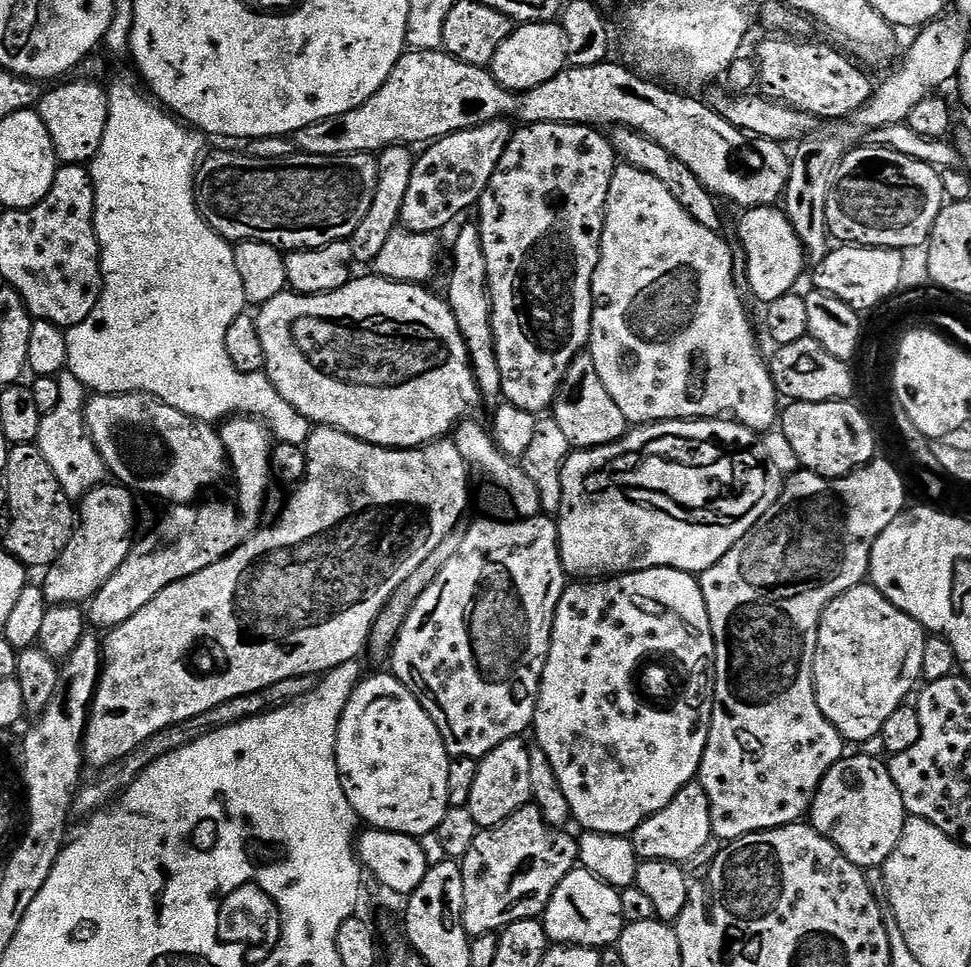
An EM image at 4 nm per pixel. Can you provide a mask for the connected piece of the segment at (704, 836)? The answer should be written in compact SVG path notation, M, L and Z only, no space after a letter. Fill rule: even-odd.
M698 782L682 786L678 794L670 802L670 806L662 806L658 814L646 818L642 826L638 826L630 837L636 855L641 861L671 860L685 862L692 860L713 839L712 819L710 818L710 798L706 798L706 790Z

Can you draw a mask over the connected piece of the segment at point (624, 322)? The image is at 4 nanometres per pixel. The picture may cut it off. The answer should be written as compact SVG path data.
M621 163L612 175L610 190L604 207L604 229L600 239L600 261L594 270L592 279L592 338L590 355L594 362L594 370L598 370L598 378L602 378L602 386L606 386L606 394L614 398L618 410L628 420L629 425L659 424L661 422L683 422L685 420L719 420L731 418L737 424L745 424L750 431L764 434L768 427L778 420L778 393L772 381L772 370L766 356L760 353L760 344L756 341L756 332L748 321L748 312L744 309L745 297L735 288L731 277L731 250L728 248L720 232L706 230L706 226L698 226L678 202L654 178L654 174L646 174L634 166Z

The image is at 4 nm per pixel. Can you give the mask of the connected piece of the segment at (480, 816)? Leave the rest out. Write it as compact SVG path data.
M523 739L502 742L490 754L478 763L478 778L474 778L474 790L470 790L470 798L466 807L474 814L474 822L480 828L493 828L502 823L510 814L524 808L532 800L530 786L530 754L529 745Z

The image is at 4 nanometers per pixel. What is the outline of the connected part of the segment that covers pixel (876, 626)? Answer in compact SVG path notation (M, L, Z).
M865 582L856 584L850 590L846 590L838 598L834 598L824 607L824 613L820 619L820 629L818 630L818 642L816 643L816 657L814 658L814 690L816 691L816 701L818 702L818 710L822 710L822 714L830 723L836 727L840 735L845 741L856 744L864 744L867 740L876 740L879 737L882 726L886 726L886 718L890 718L890 714L894 714L894 710L898 710L900 705L909 699L908 695L921 683L922 680L922 654L926 650L926 642L928 636L924 628L914 618L910 618L910 614L906 614L902 610L898 610L898 606L894 606L888 599L880 593L880 591L872 587L871 583Z

